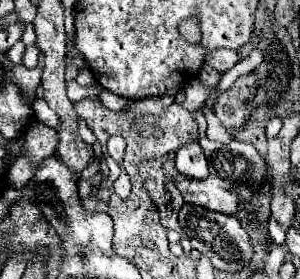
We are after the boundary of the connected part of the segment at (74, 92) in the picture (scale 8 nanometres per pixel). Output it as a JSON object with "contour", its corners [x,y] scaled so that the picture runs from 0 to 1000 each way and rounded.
{"contour":[[[253,290],[220,294],[223,341],[237,366],[260,366],[290,344],[330,348],[333,315],[323,308],[273,312]]]}

